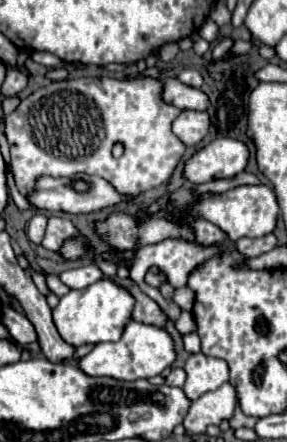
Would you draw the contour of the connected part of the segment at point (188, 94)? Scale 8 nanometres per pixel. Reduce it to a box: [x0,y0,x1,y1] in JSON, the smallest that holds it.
[161,78,207,110]

